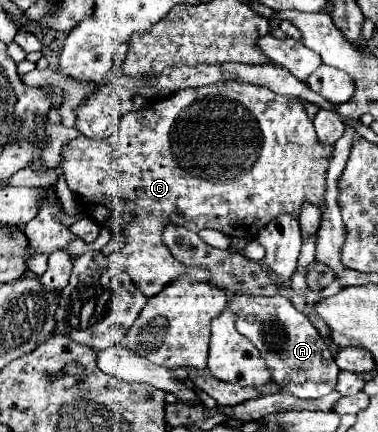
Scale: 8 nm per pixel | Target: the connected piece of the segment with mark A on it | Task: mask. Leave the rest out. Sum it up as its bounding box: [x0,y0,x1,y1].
[229,292,339,398]

